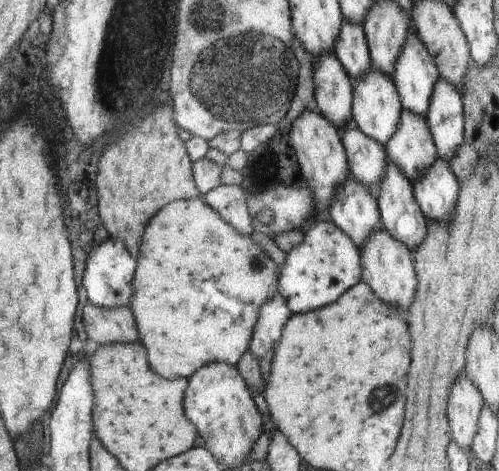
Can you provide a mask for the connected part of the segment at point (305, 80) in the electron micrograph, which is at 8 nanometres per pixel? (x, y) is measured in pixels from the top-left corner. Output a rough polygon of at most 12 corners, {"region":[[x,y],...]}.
{"region":[[293,35],[294,52],[300,61],[296,98],[286,122],[289,130],[303,110],[315,108],[311,54]]}

